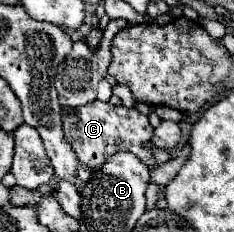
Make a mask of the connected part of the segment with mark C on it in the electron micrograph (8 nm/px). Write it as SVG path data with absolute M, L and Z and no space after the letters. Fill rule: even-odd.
M94 100L90 104L80 106L76 110L76 116L74 116L74 110L70 108L70 112L62 118L62 130L64 130L64 138L70 142L74 154L78 156L80 164L90 168L92 172L102 170L102 164L108 162L108 158L112 154L118 154L118 152L132 152L148 168L156 168L158 166L158 162L154 160L152 150L148 148L154 128L150 126L148 116L138 112L136 108L112 106L108 102Z

